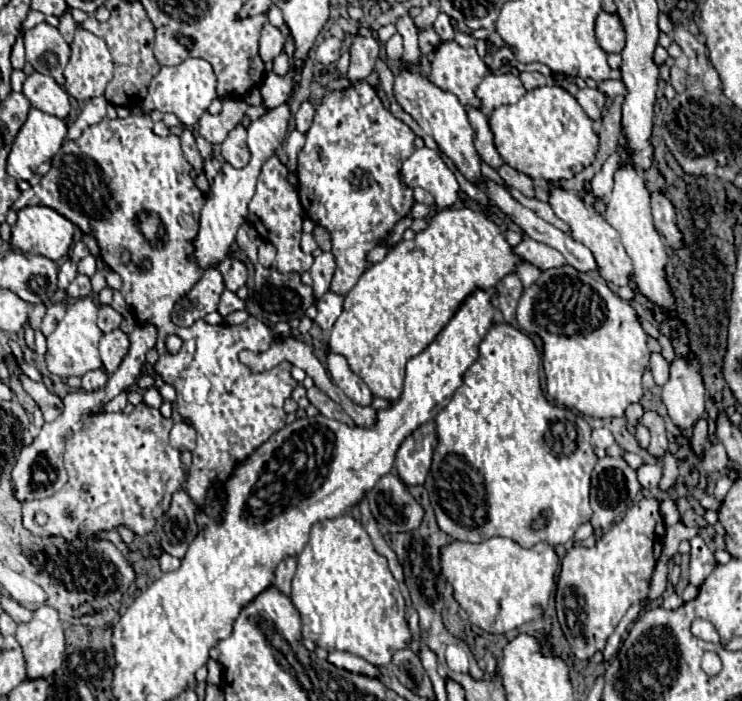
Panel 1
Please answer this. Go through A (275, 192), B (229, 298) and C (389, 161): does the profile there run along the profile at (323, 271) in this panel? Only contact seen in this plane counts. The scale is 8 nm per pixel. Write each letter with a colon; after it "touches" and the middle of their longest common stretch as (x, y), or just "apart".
A: touches (312, 263)
B: apart
C: touches (335, 268)

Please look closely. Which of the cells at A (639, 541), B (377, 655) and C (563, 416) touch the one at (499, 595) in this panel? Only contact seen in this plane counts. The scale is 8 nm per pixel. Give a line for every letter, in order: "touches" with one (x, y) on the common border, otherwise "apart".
A: touches (556, 577)
B: apart
C: touches (505, 537)

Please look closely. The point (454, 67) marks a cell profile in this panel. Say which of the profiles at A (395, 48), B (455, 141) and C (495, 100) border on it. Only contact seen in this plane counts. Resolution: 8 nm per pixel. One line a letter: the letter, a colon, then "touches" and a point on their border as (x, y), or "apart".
A: apart
B: touches (447, 91)
C: touches (475, 90)

